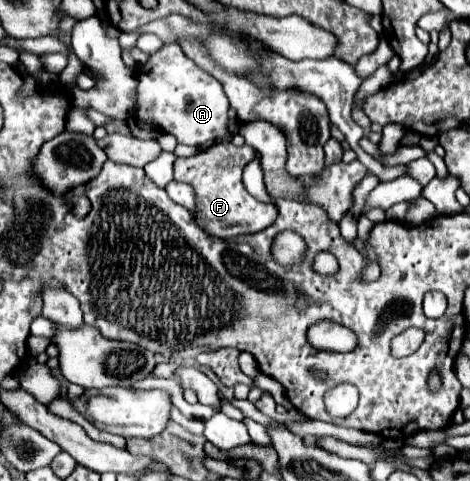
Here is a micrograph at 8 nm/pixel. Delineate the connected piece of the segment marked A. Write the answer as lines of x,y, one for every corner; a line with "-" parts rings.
179,44
163,46
151,56
151,60
139,70
137,76
135,116
139,120
155,124
159,130
173,134
179,144
201,146
209,140
227,136
227,110
229,102
223,86
205,70
201,70
191,58
185,56

